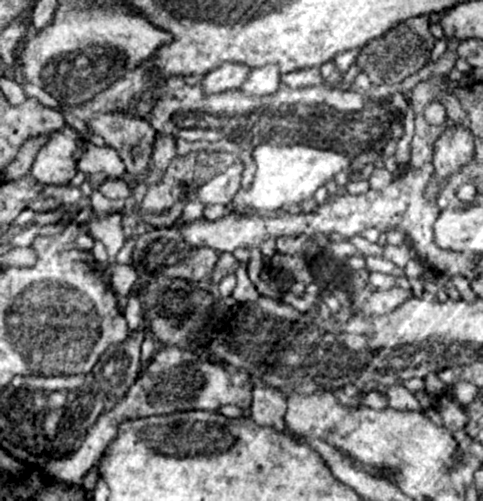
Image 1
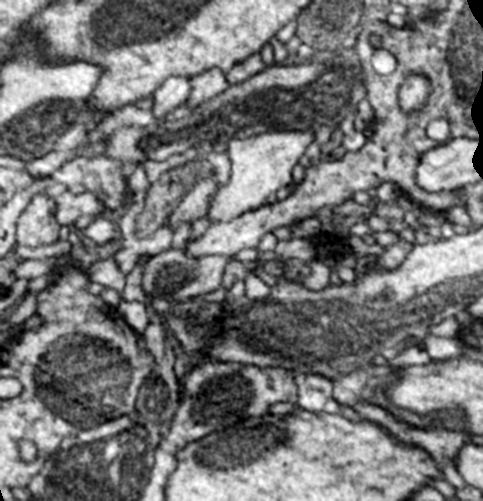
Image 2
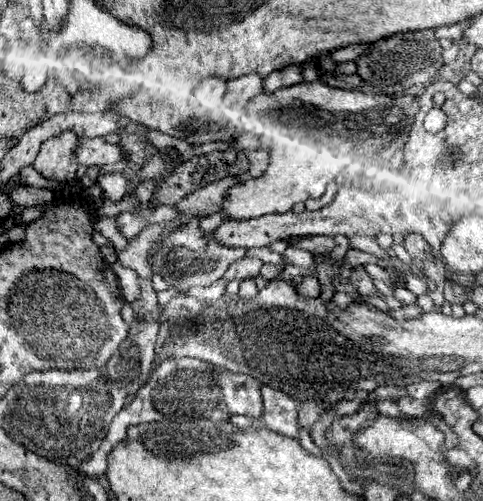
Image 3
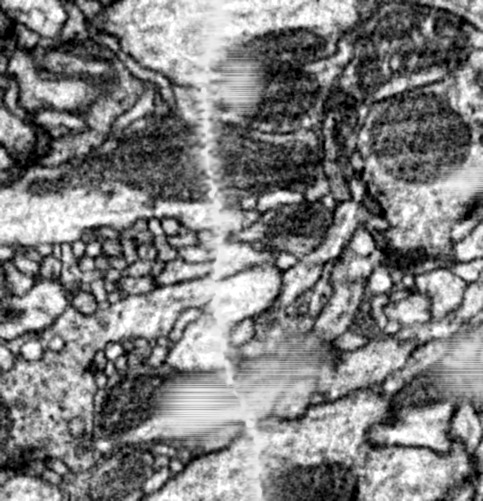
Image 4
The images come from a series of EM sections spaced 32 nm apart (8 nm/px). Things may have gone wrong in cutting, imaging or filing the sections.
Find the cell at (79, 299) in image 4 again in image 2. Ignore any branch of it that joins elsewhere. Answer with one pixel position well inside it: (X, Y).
(390, 192)

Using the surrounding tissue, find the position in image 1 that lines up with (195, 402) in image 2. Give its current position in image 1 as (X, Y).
(152, 381)

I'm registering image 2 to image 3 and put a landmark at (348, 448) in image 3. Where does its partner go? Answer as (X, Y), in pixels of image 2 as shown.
(392, 409)

